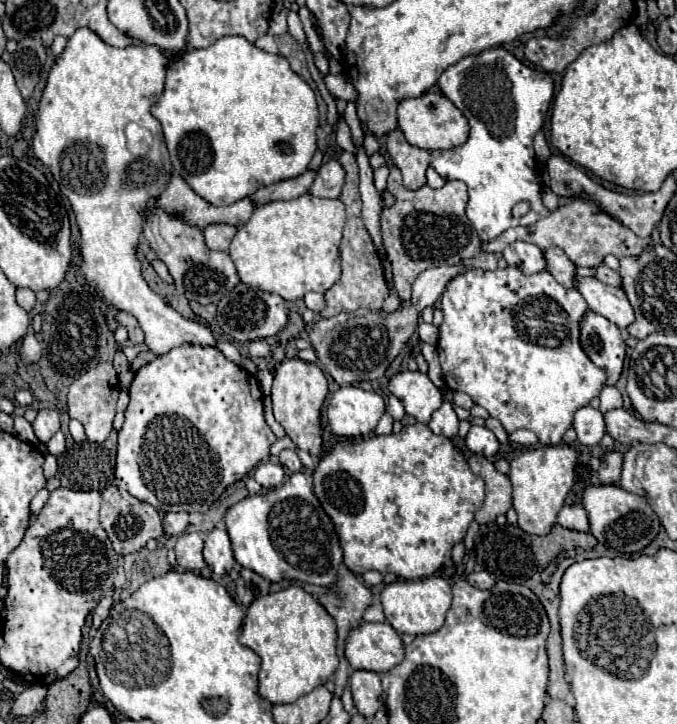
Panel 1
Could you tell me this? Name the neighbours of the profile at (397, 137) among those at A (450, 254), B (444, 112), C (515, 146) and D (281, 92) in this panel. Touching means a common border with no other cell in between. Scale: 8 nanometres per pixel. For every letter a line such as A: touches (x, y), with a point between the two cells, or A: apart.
A: touches (407, 187)
B: touches (411, 143)
C: touches (431, 158)
D: apart

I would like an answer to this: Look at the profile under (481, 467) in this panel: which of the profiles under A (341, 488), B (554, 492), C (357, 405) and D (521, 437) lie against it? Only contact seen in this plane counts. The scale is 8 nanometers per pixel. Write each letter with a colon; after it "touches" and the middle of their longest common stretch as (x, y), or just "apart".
A: touches (483, 482)
B: touches (511, 489)
C: apart
D: apart

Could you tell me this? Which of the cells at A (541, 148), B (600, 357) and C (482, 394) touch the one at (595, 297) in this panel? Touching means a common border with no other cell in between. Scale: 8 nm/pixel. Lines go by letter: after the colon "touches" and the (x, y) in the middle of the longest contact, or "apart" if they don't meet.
A: apart
B: touches (605, 317)
C: touches (582, 297)

